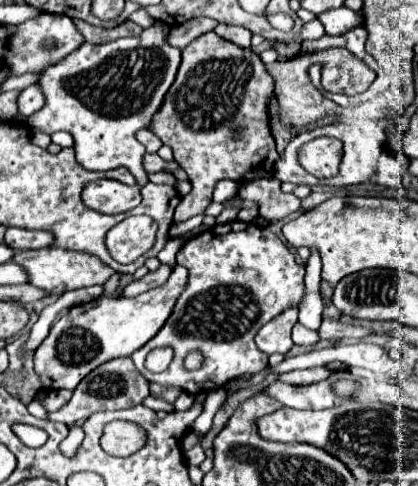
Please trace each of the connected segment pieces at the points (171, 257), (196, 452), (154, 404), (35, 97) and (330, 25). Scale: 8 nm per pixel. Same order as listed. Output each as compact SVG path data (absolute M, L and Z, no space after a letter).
M182 238L169 239L165 247L157 255L157 258L162 263L175 265L176 254L178 250L182 247L182 244L183 244Z
M197 445L192 449L186 451L184 453L184 457L186 457L187 464L199 466L200 463L202 463L205 460L206 455L201 445Z
M152 395L144 399L144 405L146 405L146 407L150 407L152 411L168 411L168 413L170 413L170 411L174 411L174 405L166 403L164 399L158 399L158 397L152 397Z
M30 85L28 89L20 91L20 95L18 95L16 103L18 103L18 111L20 111L22 115L30 117L30 115L32 115L34 111L38 111L38 109L42 107L42 103L44 103L40 87L36 87L36 85Z
M345 6L332 9L332 11L324 11L318 15L318 19L326 27L328 35L342 35L362 24L359 12L352 11Z

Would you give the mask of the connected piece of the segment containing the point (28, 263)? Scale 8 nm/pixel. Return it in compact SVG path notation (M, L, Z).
M36 249L36 251L18 251L12 259L12 263L24 267L28 273L28 283L46 291L48 295L62 295L70 289L88 287L88 285L102 285L114 271L110 267L102 265L92 255L82 255L78 251L66 251L66 249Z

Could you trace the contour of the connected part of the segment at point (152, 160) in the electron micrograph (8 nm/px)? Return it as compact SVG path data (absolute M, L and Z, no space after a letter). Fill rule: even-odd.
M144 155L144 167L148 173L158 173L158 171L168 171L168 173L176 173L178 163L176 161L164 161L160 155Z

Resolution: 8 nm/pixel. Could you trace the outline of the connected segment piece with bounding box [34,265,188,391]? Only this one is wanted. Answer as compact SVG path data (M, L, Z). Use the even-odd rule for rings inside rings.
M176 265L164 285L140 293L138 297L100 297L90 303L70 307L64 315L58 317L48 337L36 349L34 369L40 377L42 387L46 391L74 391L76 385L98 365L118 357L128 357L132 355L132 351L148 343L168 319L174 307L174 299L178 299L182 287L186 285L186 275L188 271Z

